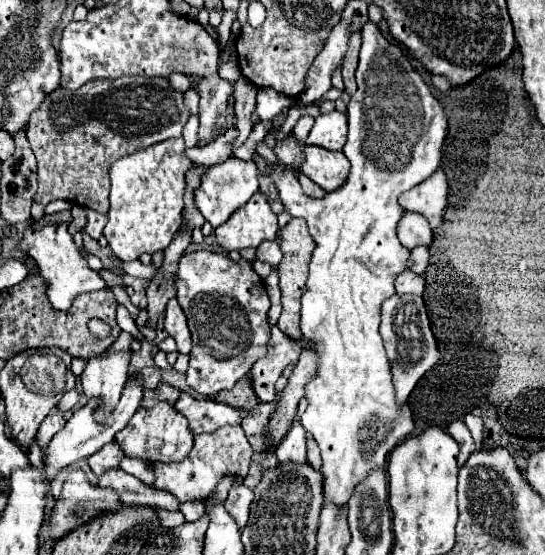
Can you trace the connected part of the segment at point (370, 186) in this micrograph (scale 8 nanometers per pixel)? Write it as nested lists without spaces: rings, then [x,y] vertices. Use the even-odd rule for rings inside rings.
[[[366,23],[362,27],[362,49],[360,49],[360,63],[358,63],[358,69],[356,69],[356,83],[358,83],[358,91],[352,95],[350,99],[350,105],[348,105],[348,141],[344,145],[344,155],[348,157],[352,169],[350,169],[350,175],[348,175],[348,183],[342,185],[340,189],[324,195],[322,199],[312,199],[308,195],[304,195],[300,183],[298,183],[298,177],[294,175],[294,171],[290,167],[284,167],[282,163],[270,163],[266,161],[262,155],[254,153],[252,155],[252,161],[258,165],[260,173],[262,175],[268,175],[276,189],[278,189],[278,197],[284,205],[284,209],[292,215],[292,217],[302,217],[310,229],[310,235],[314,237],[316,241],[316,249],[314,249],[314,255],[312,255],[312,263],[310,263],[310,277],[308,277],[308,291],[302,295],[302,339],[310,339],[316,343],[316,353],[318,353],[318,377],[310,381],[310,387],[306,387],[306,399],[310,401],[308,409],[298,417],[298,421],[302,423],[302,427],[306,431],[312,433],[312,437],[316,439],[318,447],[320,447],[320,455],[322,455],[322,467],[320,467],[320,473],[322,473],[322,491],[324,491],[324,501],[328,503],[334,503],[338,505],[340,509],[348,505],[356,485],[360,485],[362,481],[366,481],[366,477],[370,475],[372,469],[378,469],[384,465],[388,453],[392,453],[392,449],[396,445],[400,445],[412,431],[414,431],[414,419],[412,419],[412,411],[408,409],[408,405],[398,405],[396,401],[396,395],[394,395],[394,385],[392,385],[392,371],[390,371],[390,361],[388,361],[388,355],[384,351],[384,345],[382,345],[382,337],[378,333],[378,325],[380,325],[380,315],[378,315],[378,305],[388,299],[390,295],[396,293],[394,289],[394,279],[396,275],[400,275],[404,269],[406,269],[406,261],[408,261],[408,251],[400,245],[398,237],[396,237],[396,227],[398,227],[398,221],[402,219],[404,211],[402,207],[398,207],[398,195],[412,189],[414,185],[422,183],[426,177],[430,177],[434,171],[440,169],[440,161],[442,161],[442,143],[444,143],[444,137],[446,137],[446,115],[444,115],[444,109],[440,105],[440,101],[432,95],[432,89],[430,85],[420,77],[420,73],[416,73],[406,57],[406,53],[392,41],[384,39],[384,35],[380,33],[380,29],[374,25],[374,23]]]

